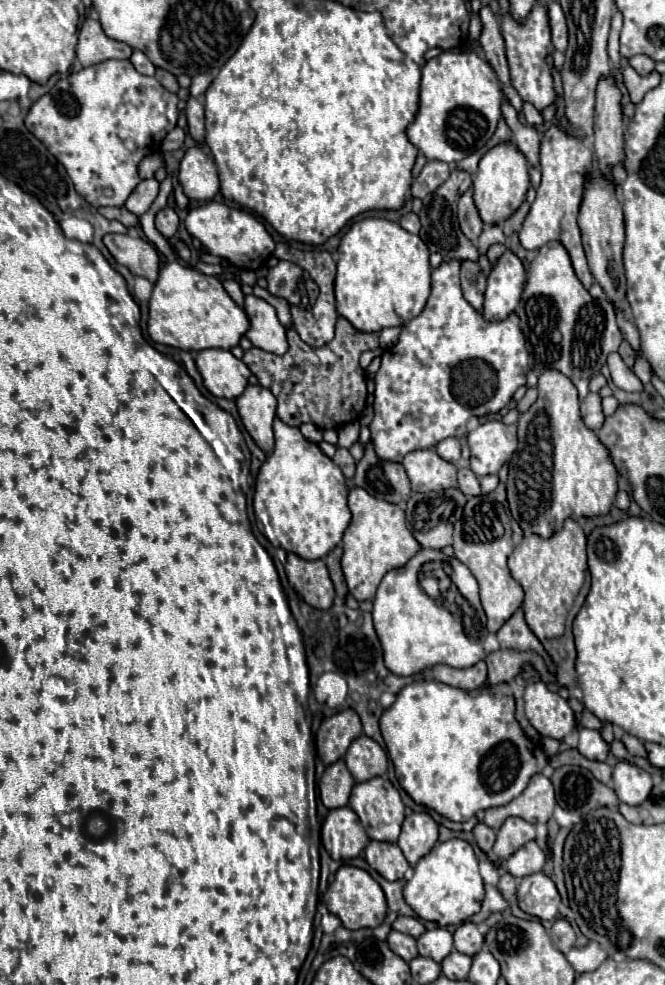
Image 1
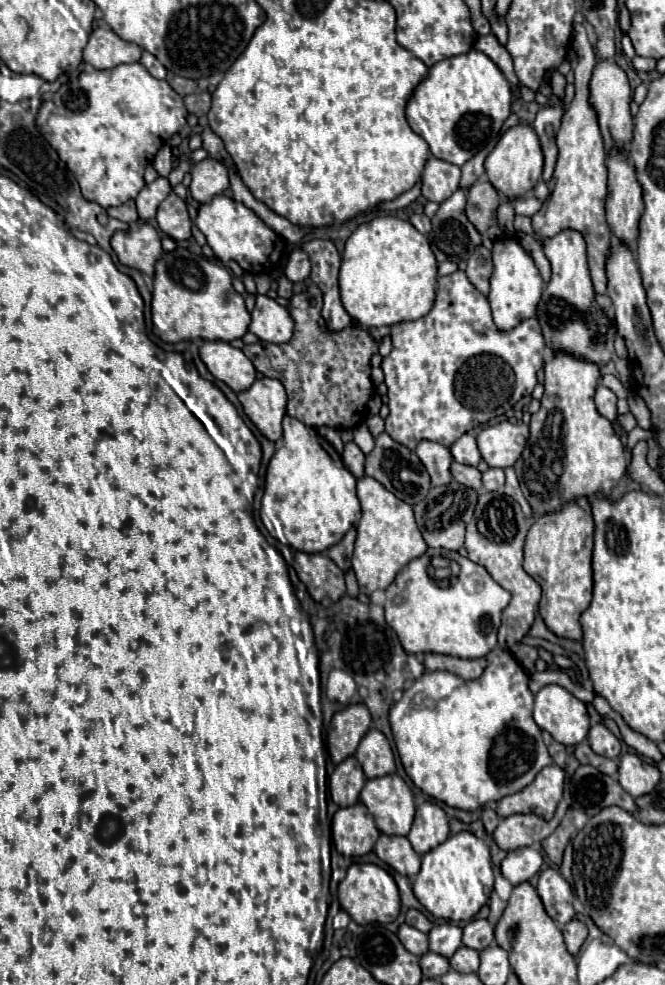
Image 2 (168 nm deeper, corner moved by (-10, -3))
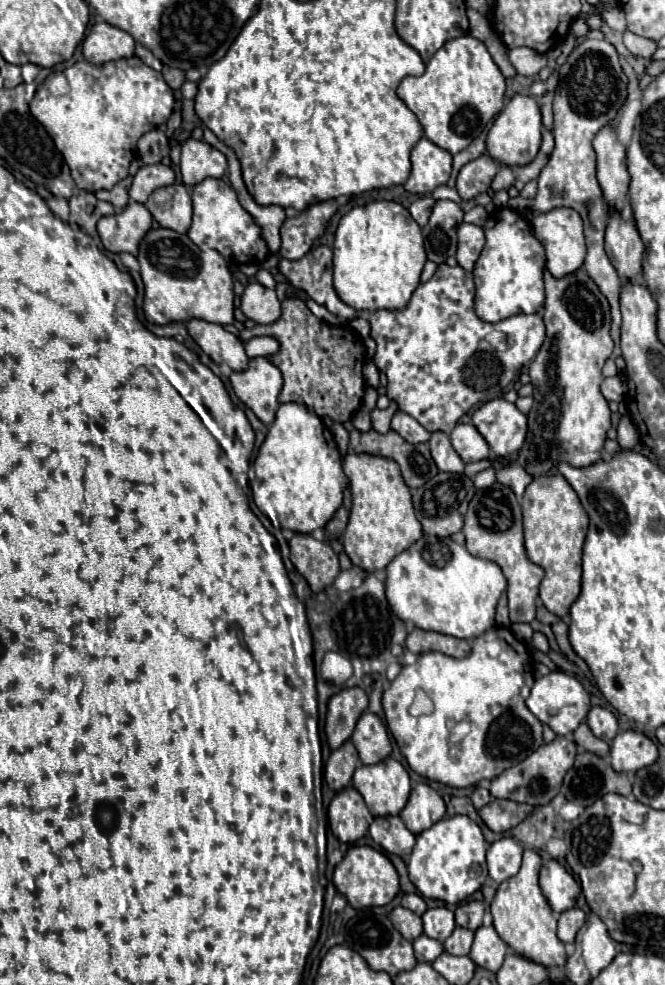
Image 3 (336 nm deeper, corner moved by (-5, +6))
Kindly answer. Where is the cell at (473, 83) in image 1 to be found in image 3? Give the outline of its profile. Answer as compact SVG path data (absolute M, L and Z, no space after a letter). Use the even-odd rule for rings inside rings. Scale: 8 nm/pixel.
M466 34L446 42L430 58L422 76L406 76L398 86L398 98L418 116L428 140L456 154L478 138L484 126L504 108L504 88L504 78L486 46Z

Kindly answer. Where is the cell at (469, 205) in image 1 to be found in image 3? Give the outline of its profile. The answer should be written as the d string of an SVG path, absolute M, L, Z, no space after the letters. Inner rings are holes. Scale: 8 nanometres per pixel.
M482 154L460 170L456 180L456 192L460 194L460 198L470 200L490 188L490 182L496 176L496 172L498 172L498 162L492 156Z

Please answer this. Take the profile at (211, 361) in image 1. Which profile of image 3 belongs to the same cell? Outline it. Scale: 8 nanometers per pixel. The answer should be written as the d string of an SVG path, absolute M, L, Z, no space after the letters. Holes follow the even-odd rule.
M192 318L186 324L196 344L216 362L226 362L232 370L242 372L248 366L248 356L238 336L224 330L220 324L212 324L200 318Z

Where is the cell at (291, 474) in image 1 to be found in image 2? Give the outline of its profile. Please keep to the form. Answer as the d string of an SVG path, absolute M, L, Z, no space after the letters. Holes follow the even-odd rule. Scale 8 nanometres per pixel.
M295 417L283 419L283 443L267 467L260 517L263 524L273 524L273 536L282 544L303 553L323 553L337 545L345 533L361 519L361 507L355 493L357 479L347 471L339 453L313 427L305 427Z

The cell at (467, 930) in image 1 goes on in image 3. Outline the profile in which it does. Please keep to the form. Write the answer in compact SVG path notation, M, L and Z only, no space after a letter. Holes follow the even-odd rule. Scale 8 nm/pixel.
M478 900L460 904L456 908L456 924L468 930L478 930L482 926L482 916L484 916L484 904Z

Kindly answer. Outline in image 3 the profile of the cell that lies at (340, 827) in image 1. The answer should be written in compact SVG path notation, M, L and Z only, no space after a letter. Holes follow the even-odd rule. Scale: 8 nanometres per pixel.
M346 786L346 790L340 790L328 806L330 830L340 842L350 844L362 838L368 832L372 820L374 816L370 814L362 794L358 794L354 786Z

